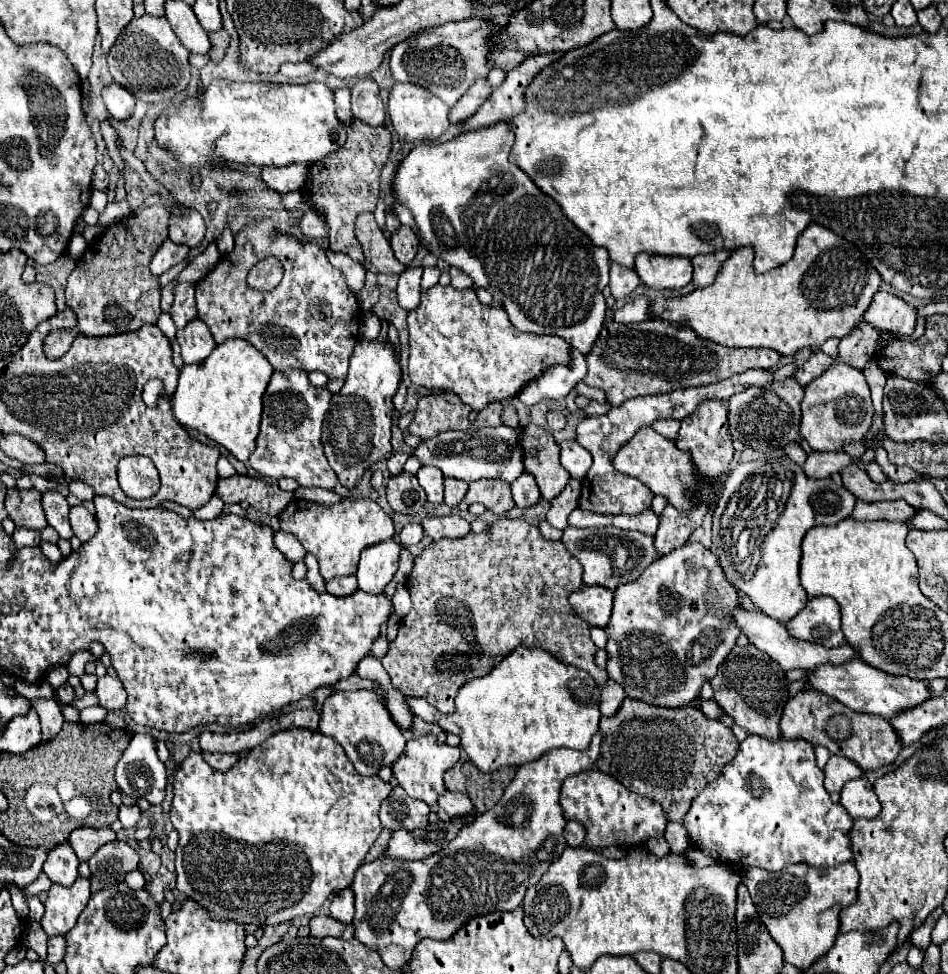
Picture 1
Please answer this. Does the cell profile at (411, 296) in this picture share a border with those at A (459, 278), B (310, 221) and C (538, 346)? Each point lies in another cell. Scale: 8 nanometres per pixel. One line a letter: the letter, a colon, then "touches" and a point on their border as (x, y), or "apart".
A: apart
B: apart
C: touches (418, 303)

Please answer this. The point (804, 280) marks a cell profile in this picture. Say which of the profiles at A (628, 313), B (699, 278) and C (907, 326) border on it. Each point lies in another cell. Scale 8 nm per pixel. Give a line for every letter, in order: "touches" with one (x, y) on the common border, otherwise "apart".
A: touches (648, 309)
B: touches (715, 274)
C: touches (869, 304)

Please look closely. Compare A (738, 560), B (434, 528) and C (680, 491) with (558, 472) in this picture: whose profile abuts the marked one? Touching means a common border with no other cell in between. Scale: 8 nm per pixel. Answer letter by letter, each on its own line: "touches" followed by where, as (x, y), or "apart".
A: apart
B: apart
C: apart

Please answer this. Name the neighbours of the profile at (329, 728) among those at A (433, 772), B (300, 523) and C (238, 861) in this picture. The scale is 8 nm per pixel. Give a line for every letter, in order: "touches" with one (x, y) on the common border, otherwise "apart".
A: touches (402, 749)
B: apart
C: touches (340, 746)

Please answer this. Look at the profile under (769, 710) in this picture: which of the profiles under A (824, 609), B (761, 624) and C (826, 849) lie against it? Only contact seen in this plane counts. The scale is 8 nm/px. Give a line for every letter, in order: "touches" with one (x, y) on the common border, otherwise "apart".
A: apart
B: touches (769, 656)
C: touches (764, 736)

